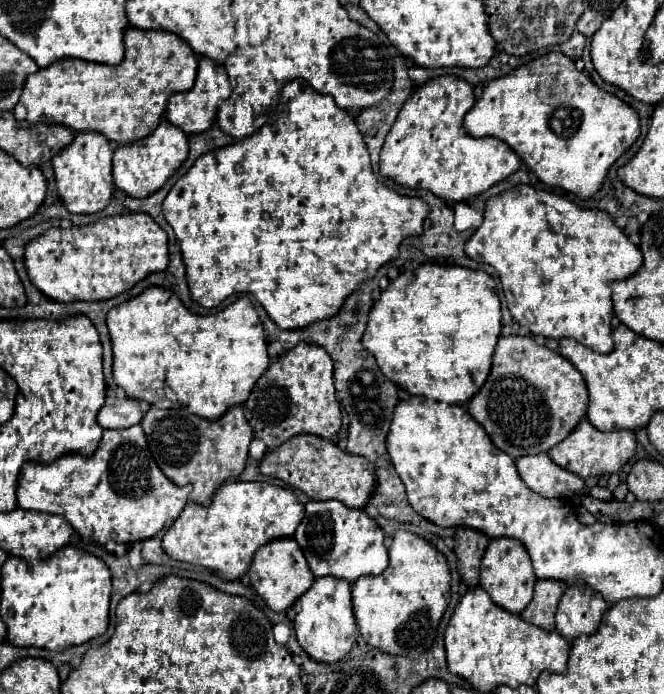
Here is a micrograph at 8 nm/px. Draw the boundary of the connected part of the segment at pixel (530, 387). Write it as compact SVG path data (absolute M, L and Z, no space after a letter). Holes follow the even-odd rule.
M502 336L486 384L468 402L472 418L510 458L546 454L586 418L588 390L582 374L560 354L530 336ZM500 392L500 416L498 416Z

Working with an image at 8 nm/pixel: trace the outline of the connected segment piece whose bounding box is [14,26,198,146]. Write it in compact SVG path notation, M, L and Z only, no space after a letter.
M130 26L126 30L124 42L126 56L120 66L64 58L54 62L50 68L38 70L36 74L28 76L20 102L14 108L16 120L30 124L62 124L66 128L72 128L74 132L98 132L118 146L132 144L136 140L142 140L144 136L150 136L164 120L168 98L176 92L188 92L194 86L198 56L192 52L192 48L188 48L186 40L172 36L172 32L138 32L138 28Z

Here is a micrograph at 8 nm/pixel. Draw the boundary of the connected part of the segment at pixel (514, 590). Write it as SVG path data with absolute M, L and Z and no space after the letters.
M512 538L490 540L488 552L484 554L480 566L480 586L490 594L492 602L512 614L520 614L532 600L534 584L536 584L536 576L532 570L530 556L524 552L524 546Z

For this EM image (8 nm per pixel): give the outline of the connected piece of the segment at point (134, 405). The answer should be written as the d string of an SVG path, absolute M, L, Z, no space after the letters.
M108 396L104 408L98 412L98 424L102 428L130 428L134 424L140 424L144 418L144 412L140 408L138 400L126 398L126 396Z

